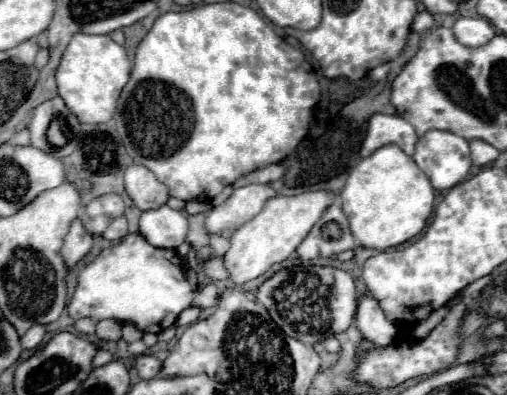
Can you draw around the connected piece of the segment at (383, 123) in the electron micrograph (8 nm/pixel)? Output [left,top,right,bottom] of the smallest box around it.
[360,114,418,158]

